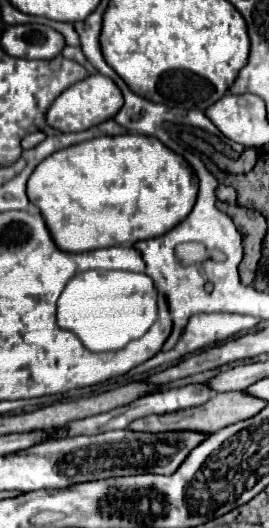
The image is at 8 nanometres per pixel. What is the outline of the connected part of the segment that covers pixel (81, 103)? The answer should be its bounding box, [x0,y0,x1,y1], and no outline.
[46,74,124,134]

